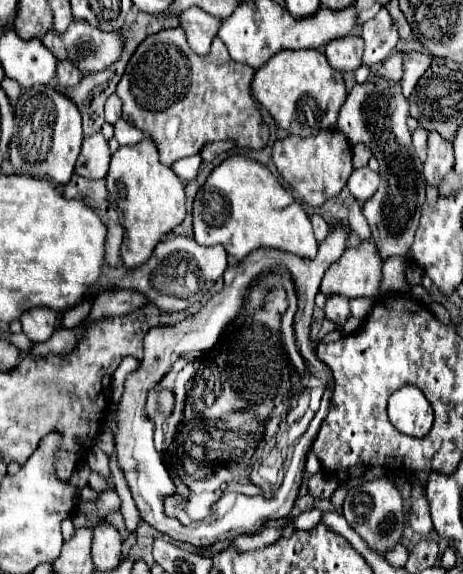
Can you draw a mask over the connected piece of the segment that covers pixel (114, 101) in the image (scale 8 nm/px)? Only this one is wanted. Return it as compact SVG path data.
M110 95L106 105L104 105L104 115L106 115L106 121L108 123L114 123L122 117L122 101L118 95Z

